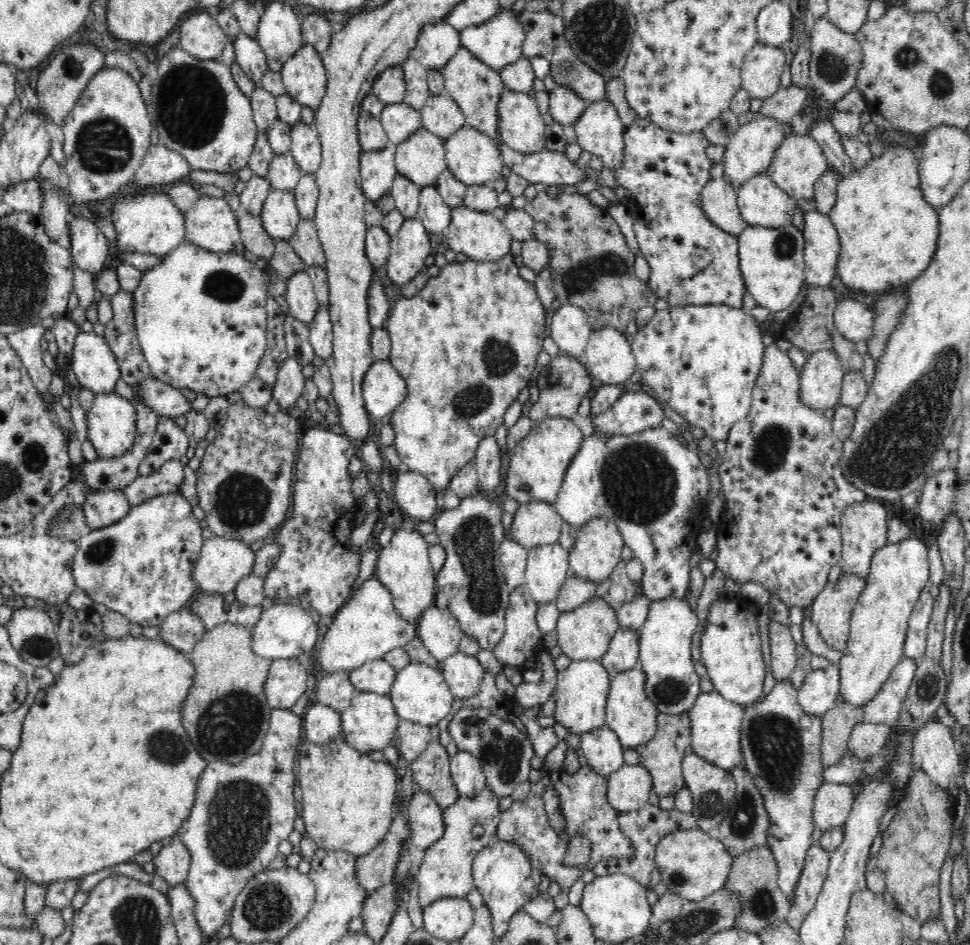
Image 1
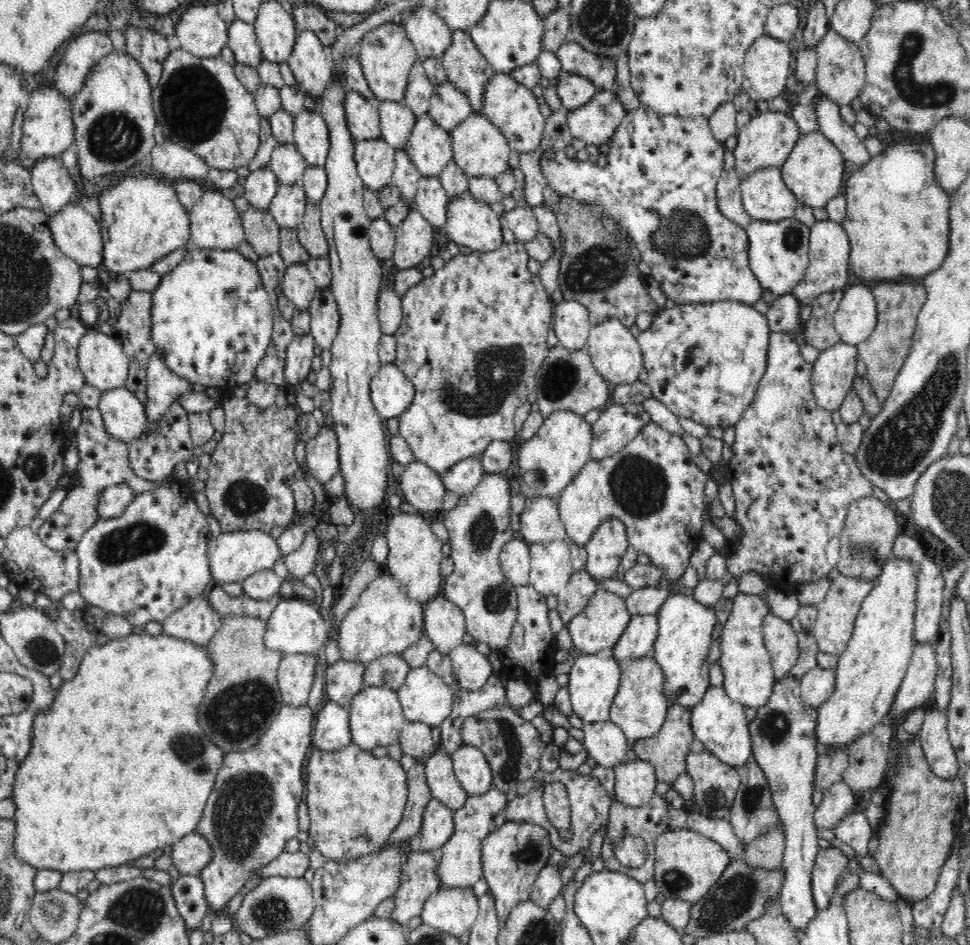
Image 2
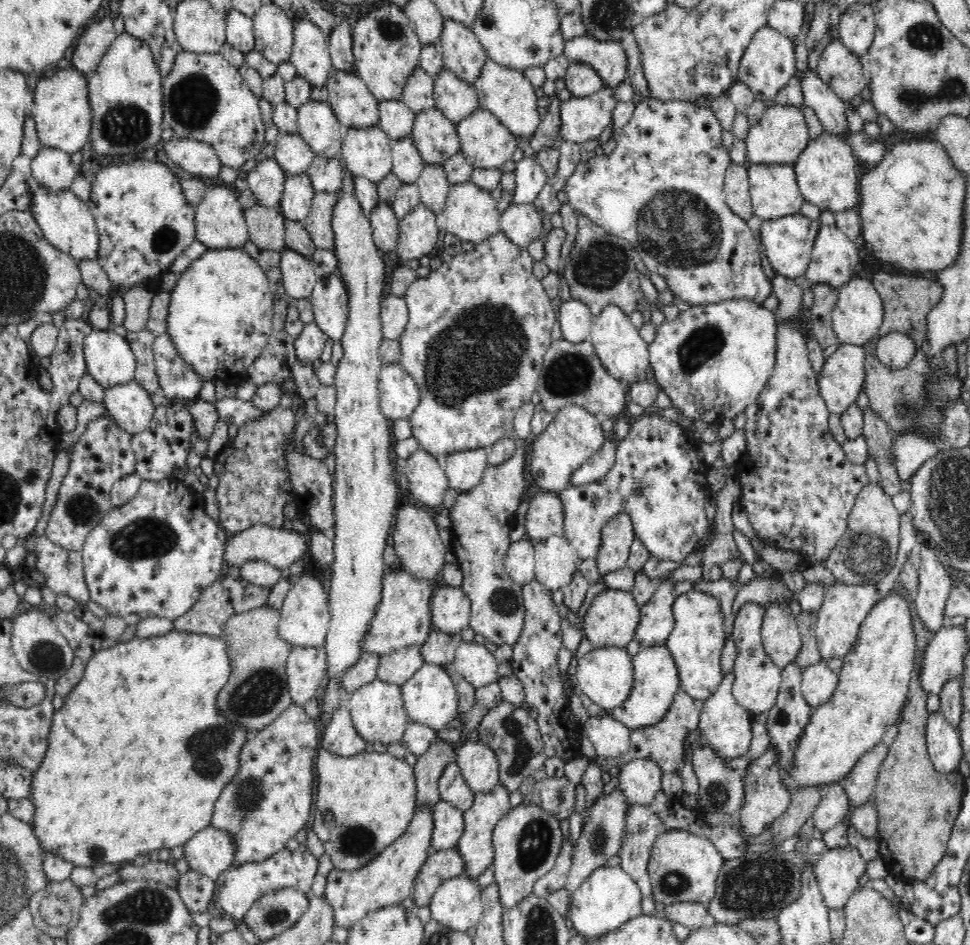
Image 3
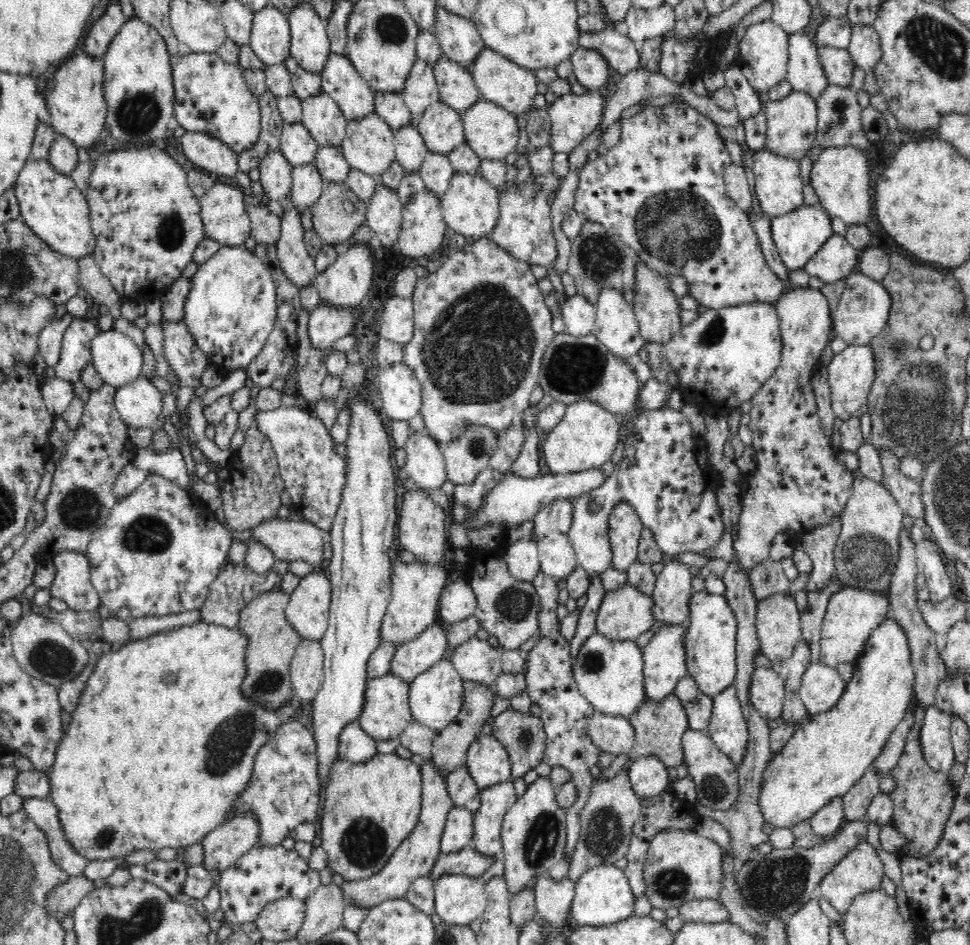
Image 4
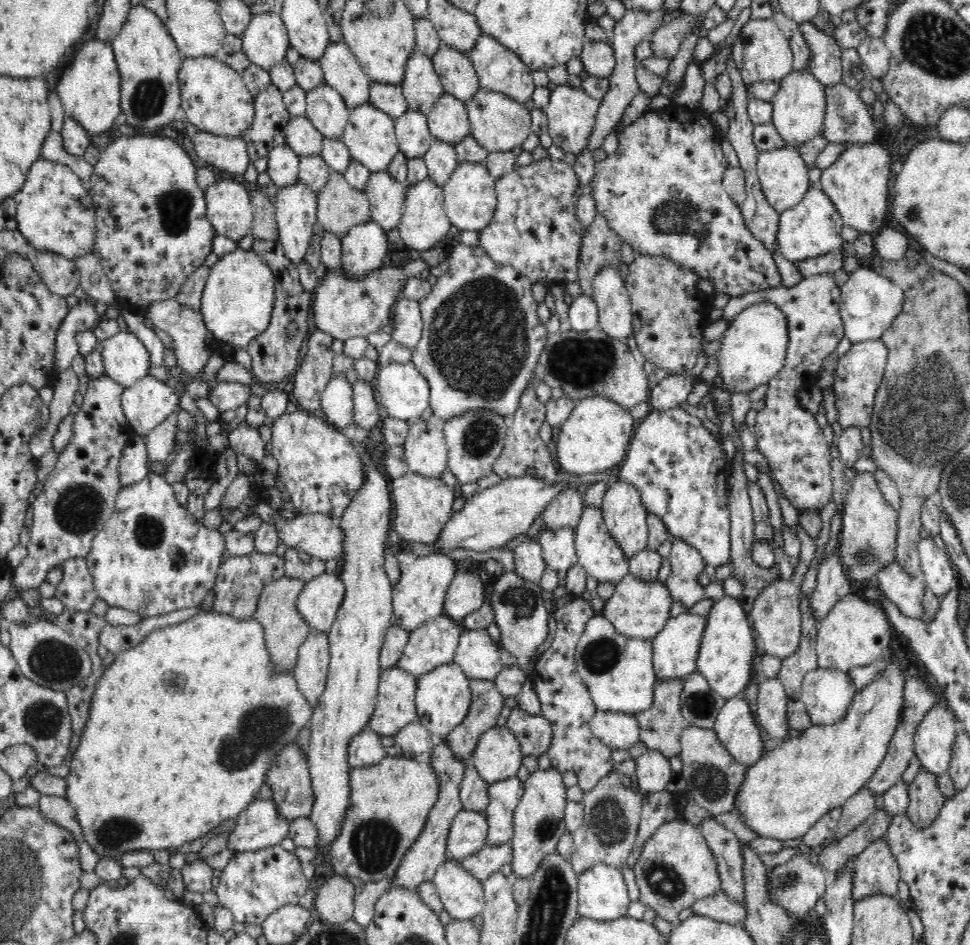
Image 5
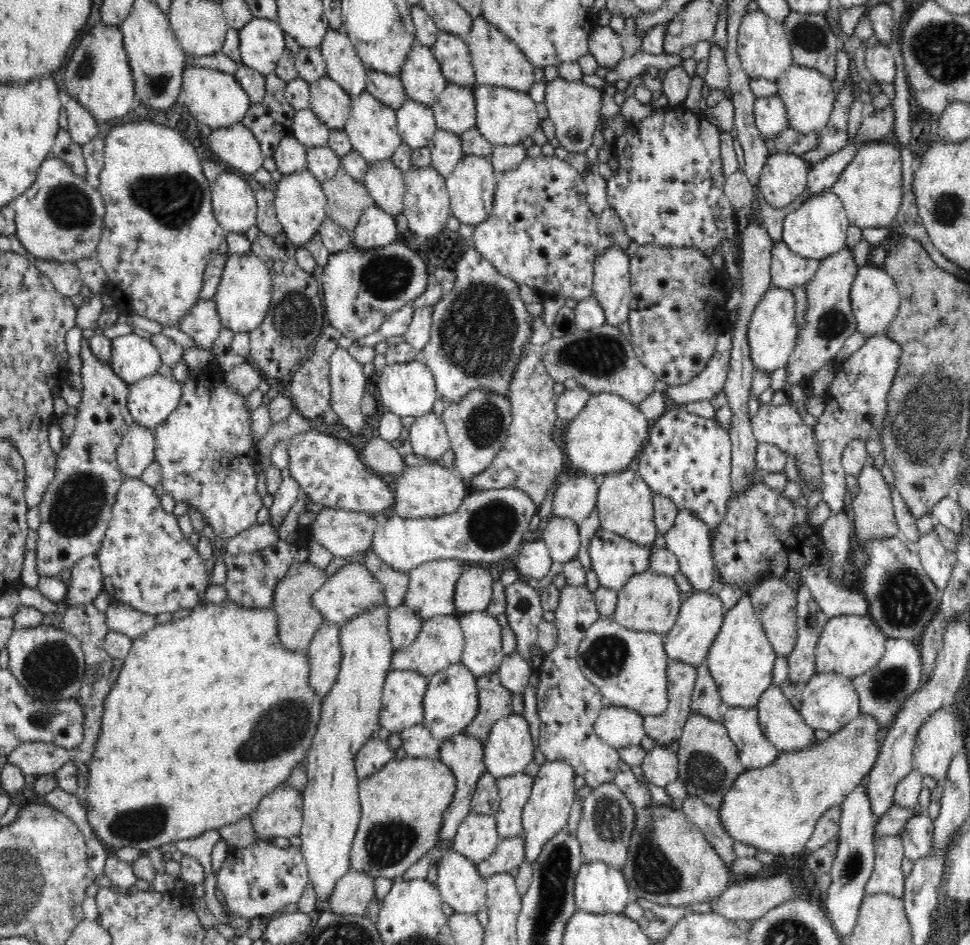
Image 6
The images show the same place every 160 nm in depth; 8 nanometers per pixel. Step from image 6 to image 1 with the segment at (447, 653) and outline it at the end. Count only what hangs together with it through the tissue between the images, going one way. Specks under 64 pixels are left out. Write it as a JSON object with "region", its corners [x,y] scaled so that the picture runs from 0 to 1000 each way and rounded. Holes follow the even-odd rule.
{"region":[[[386,698],[362,709],[359,719],[367,732],[401,734],[408,720],[408,709],[398,698]]]}

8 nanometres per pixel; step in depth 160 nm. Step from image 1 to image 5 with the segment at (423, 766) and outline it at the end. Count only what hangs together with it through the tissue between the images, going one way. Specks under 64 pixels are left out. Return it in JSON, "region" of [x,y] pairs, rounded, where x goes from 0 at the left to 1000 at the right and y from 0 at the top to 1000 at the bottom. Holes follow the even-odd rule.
{"region":[[[487,805],[480,811],[480,819],[474,828],[474,848],[478,856],[498,860],[505,849],[504,830],[495,822]]]}

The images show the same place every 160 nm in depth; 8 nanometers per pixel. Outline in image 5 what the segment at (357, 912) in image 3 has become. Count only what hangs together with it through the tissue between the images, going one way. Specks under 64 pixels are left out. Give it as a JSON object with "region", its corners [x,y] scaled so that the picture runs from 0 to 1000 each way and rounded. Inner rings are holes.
{"region":[[[458,782],[449,785],[444,798],[443,810],[445,810],[445,814],[452,822],[453,842],[449,851],[445,853],[441,866],[439,866],[437,878],[433,880],[429,891],[421,897],[419,906],[414,908],[412,916],[410,916],[410,921],[406,923],[407,938],[416,941],[429,941],[435,933],[443,933],[449,925],[449,920],[461,911],[463,907],[460,902],[462,880],[464,880],[464,874],[470,866],[470,861],[477,856],[476,848],[474,848],[474,828],[480,819],[482,806],[472,803]]]}

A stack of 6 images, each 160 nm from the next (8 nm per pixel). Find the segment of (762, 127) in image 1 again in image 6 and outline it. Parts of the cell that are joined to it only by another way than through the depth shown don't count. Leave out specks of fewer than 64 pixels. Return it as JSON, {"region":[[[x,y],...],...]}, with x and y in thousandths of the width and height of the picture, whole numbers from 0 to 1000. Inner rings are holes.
{"region":[[[819,67],[799,89],[801,90],[801,99],[806,108],[808,108],[814,135],[829,142],[834,140],[843,141],[854,131],[862,106],[859,86],[848,80],[843,74]]]}

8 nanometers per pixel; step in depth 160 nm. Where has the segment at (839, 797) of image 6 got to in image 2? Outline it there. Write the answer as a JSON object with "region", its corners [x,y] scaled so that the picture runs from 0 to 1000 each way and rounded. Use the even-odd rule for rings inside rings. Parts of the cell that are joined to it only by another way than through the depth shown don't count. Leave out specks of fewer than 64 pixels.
{"region":[[[920,588],[909,599],[909,608],[901,615],[902,622],[891,633],[880,659],[878,675],[874,685],[863,696],[861,705],[861,729],[856,739],[842,749],[842,765],[840,780],[845,794],[856,794],[856,789],[872,789],[885,783],[887,779],[895,777],[903,766],[914,764],[913,758],[918,753],[920,741],[932,720],[939,701],[942,677],[942,656],[944,641],[944,610],[946,596],[924,592]]]}

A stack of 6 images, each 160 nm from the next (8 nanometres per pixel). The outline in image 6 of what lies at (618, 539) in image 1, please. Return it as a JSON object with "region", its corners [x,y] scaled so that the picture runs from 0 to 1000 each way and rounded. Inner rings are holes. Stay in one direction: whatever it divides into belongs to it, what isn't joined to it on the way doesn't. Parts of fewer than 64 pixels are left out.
{"region":[[[651,494],[644,498],[624,503],[618,511],[615,538],[620,559],[638,565],[657,578],[672,579],[678,566],[674,549],[673,523],[660,501]]]}

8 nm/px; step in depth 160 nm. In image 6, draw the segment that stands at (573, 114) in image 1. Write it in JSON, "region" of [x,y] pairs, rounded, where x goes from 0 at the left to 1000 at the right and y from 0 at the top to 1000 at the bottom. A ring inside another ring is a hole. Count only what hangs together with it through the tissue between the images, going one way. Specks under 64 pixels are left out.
{"region":[[[627,26],[612,28],[605,47],[607,55],[615,62],[620,72],[635,72],[637,66],[644,59],[639,38],[633,35]]]}

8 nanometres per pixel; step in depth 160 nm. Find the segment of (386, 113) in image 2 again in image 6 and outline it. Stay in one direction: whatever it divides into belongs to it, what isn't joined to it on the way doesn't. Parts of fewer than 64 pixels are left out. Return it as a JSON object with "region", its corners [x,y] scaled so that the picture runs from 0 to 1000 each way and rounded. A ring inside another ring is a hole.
{"region":[[[378,74],[377,95],[392,109],[404,114],[407,119],[420,108],[418,93],[410,79],[397,78],[390,74]]]}

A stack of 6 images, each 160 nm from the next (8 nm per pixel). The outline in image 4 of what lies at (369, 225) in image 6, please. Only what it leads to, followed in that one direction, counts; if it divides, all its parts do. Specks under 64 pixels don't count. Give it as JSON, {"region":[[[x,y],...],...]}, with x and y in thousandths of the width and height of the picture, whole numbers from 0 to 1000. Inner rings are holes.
{"region":[[[375,256],[367,257],[357,268],[348,270],[342,281],[339,281],[334,288],[327,289],[323,301],[326,302],[328,313],[334,321],[365,328],[364,326],[375,317],[384,303],[384,286],[386,286],[386,277],[381,261]]]}

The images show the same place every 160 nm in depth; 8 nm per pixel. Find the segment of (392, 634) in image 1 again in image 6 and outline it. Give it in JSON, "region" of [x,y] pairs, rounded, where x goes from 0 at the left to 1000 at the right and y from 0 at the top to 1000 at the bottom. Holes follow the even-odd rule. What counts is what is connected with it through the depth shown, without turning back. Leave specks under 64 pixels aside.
{"region":[[[454,592],[437,595],[425,601],[422,608],[422,622],[416,631],[416,640],[427,644],[431,653],[441,656],[445,653],[470,651],[468,646],[469,619],[477,604],[477,595],[473,593]]]}

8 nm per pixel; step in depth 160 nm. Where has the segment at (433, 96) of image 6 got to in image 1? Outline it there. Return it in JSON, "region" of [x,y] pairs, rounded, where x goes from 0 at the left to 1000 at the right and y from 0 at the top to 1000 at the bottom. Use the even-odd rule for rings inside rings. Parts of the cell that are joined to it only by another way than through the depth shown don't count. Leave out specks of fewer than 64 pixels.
{"region":[[[421,61],[414,70],[418,84],[415,109],[432,119],[444,102],[440,90],[442,74],[427,61]]]}

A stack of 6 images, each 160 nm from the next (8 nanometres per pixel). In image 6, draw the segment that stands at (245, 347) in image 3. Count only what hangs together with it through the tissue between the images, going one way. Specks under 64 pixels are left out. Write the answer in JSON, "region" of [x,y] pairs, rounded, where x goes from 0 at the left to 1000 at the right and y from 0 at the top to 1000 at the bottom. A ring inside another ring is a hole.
{"region":[[[262,267],[235,269],[225,307],[220,313],[229,347],[236,347],[241,352],[257,352],[272,339],[276,324],[279,324],[279,293],[274,278]]]}

